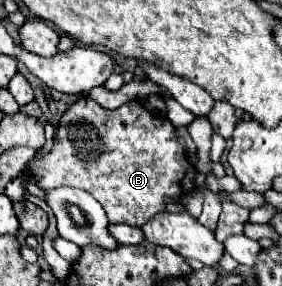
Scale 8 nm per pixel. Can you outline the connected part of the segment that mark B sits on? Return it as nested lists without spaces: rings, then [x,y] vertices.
[[[84,95],[62,117],[60,127],[54,135],[52,151],[44,159],[32,165],[32,173],[34,173],[34,179],[38,179],[40,189],[54,189],[60,185],[84,189],[96,201],[100,201],[100,205],[104,207],[112,223],[126,223],[126,225],[142,227],[150,217],[164,211],[166,207],[164,197],[168,197],[172,191],[178,191],[184,195],[194,189],[196,169],[192,167],[182,145],[178,143],[174,125],[166,117],[152,115],[150,111],[144,109],[140,101],[130,101],[110,111],[110,109],[100,107],[88,95]]]

